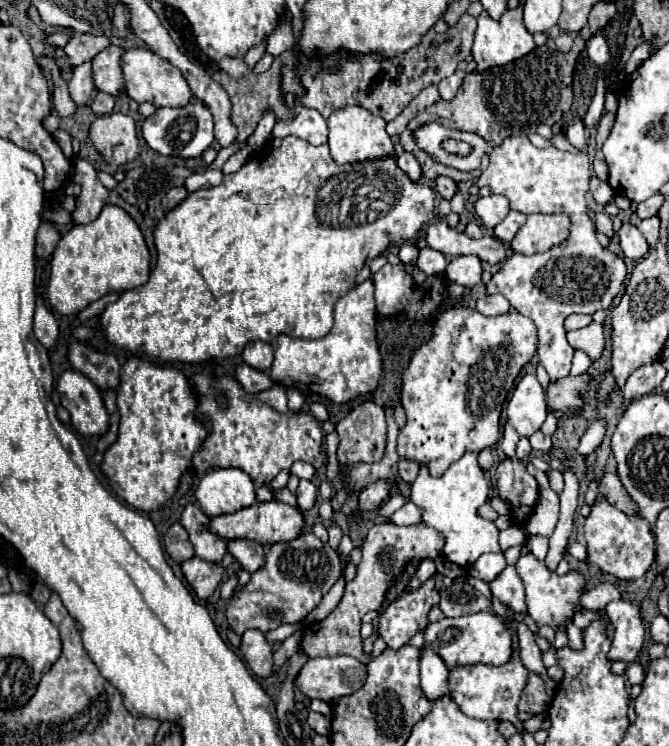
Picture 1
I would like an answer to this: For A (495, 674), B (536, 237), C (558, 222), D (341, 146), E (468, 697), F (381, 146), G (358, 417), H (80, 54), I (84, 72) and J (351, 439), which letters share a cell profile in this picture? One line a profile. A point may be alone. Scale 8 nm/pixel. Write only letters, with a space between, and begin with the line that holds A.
A E
B C
D F
G J
H
I

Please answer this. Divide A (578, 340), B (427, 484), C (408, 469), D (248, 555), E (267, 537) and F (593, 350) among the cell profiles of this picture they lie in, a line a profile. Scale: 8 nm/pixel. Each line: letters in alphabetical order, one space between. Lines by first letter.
A F
B
C
D
E

